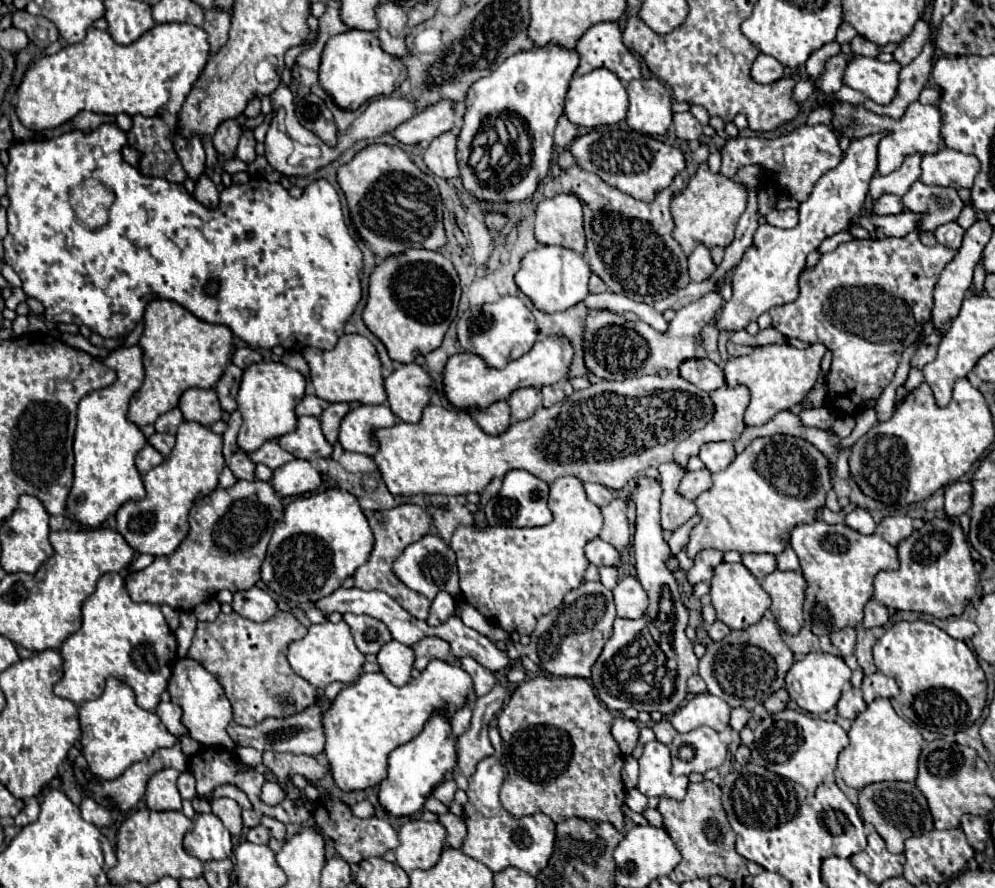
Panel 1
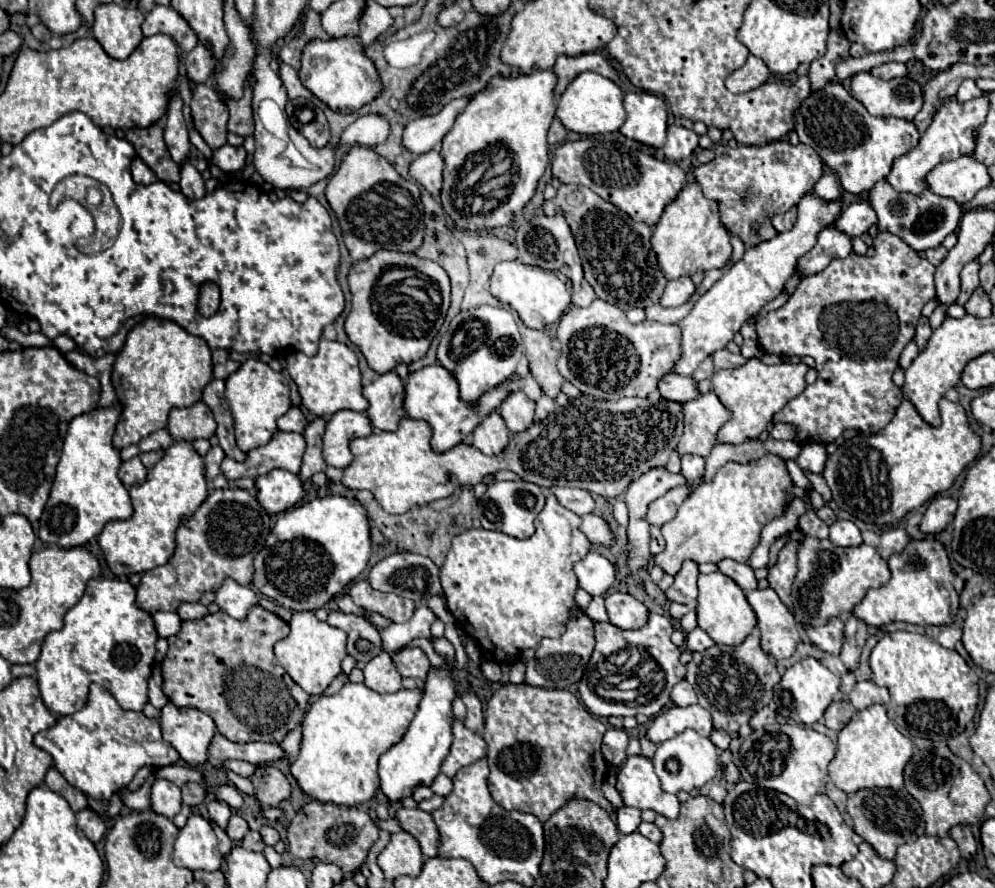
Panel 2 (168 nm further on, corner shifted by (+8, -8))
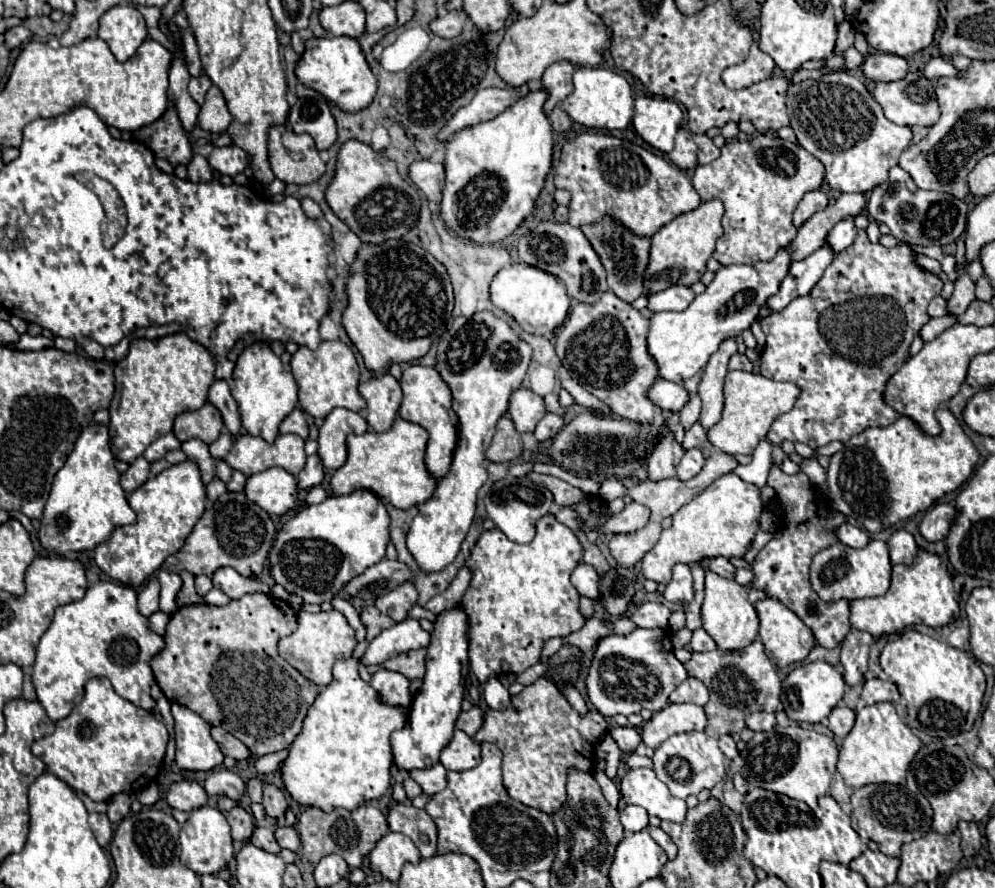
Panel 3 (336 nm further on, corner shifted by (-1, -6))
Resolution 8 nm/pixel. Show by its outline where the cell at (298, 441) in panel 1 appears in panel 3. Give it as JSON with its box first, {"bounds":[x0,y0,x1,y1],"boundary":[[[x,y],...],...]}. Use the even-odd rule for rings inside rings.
{"bounds":[225,434,307,476],"boundary":[[[243,434],[235,440],[233,448],[225,456],[225,462],[245,476],[253,476],[273,466],[285,468],[293,476],[297,476],[303,470],[307,458],[303,446],[305,440],[297,434],[279,434],[273,444]]]}

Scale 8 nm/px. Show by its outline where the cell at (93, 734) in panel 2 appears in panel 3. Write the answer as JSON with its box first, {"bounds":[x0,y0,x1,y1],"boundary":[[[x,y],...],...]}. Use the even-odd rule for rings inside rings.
{"bounds":[31,678,169,802],"boundary":[[[91,678],[85,684],[85,698],[81,700],[81,704],[77,704],[67,718],[55,724],[55,732],[51,736],[35,740],[31,750],[47,764],[49,772],[67,782],[71,788],[85,792],[95,802],[105,802],[121,792],[135,794],[145,784],[155,780],[155,776],[159,774],[159,766],[165,758],[167,742],[169,732],[165,724],[153,716],[153,712],[147,712],[117,696],[107,678]]]}

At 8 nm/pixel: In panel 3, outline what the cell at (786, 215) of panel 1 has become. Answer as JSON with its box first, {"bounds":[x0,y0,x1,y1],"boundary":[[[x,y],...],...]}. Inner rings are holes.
{"bounds":[793,190,827,228],"boundary":[[[821,190],[807,192],[803,196],[803,200],[799,202],[797,210],[793,212],[793,224],[795,224],[795,228],[801,228],[815,212],[825,210],[825,208],[827,208],[827,196]]]}

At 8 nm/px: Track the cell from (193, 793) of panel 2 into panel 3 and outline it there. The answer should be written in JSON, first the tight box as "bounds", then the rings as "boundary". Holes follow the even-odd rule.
{"bounds":[203,770,245,800],"boundary":[[[231,770],[211,772],[203,782],[207,796],[229,796],[231,800],[239,800],[245,792],[245,782]]]}

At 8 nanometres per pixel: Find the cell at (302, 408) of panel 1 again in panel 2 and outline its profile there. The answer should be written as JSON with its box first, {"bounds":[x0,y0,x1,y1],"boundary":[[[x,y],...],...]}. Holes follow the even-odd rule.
{"bounds":[278,406,306,434],"boundary":[[[292,406],[280,420],[278,420],[278,430],[286,430],[286,432],[298,432],[304,434],[306,428],[306,418],[300,412],[300,408]]]}

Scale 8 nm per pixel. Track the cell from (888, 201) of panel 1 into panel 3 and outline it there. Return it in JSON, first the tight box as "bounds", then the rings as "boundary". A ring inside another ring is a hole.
{"bounds":[827,218,857,254],"boundary":[[[843,218],[841,222],[837,222],[837,226],[833,226],[833,230],[829,232],[827,244],[833,246],[833,250],[839,254],[841,250],[845,250],[847,246],[853,244],[853,238],[857,236],[857,226],[853,224],[853,218]]]}

